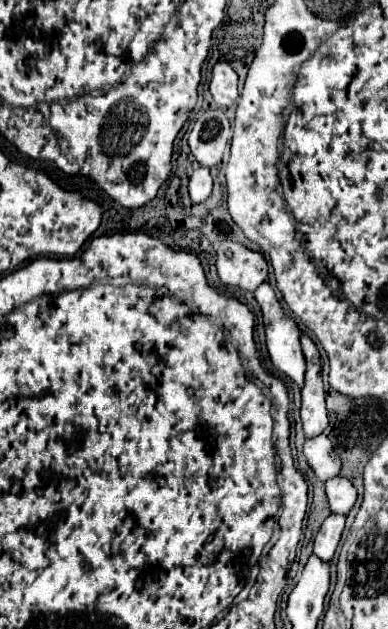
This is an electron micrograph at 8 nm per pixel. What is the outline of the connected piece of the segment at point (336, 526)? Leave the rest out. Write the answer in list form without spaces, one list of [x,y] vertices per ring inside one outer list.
[[[331,514],[319,528],[317,536],[315,536],[315,546],[313,546],[313,554],[317,554],[321,560],[329,562],[339,546],[341,540],[341,532],[345,526],[345,516],[341,514]]]

